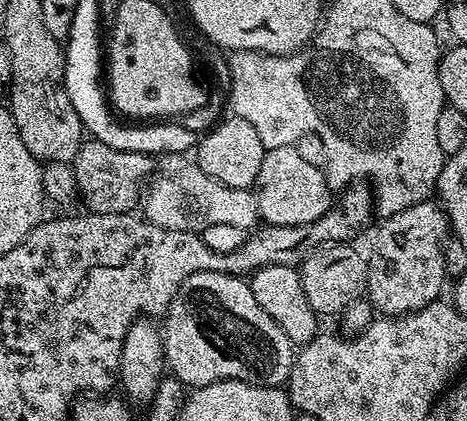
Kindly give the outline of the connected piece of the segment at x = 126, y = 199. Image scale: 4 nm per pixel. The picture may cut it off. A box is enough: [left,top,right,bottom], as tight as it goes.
[72,138,156,214]

